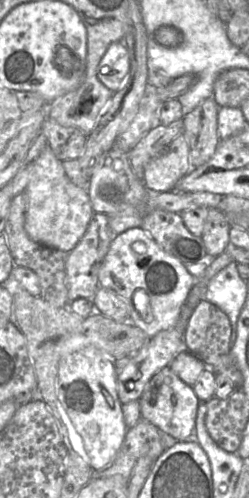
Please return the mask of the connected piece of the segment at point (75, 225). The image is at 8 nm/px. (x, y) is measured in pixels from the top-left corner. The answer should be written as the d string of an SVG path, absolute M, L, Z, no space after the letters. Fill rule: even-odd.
M47 145L32 170L24 191L27 195L25 231L34 242L69 253L87 230L94 214L86 189L71 182L60 161Z

